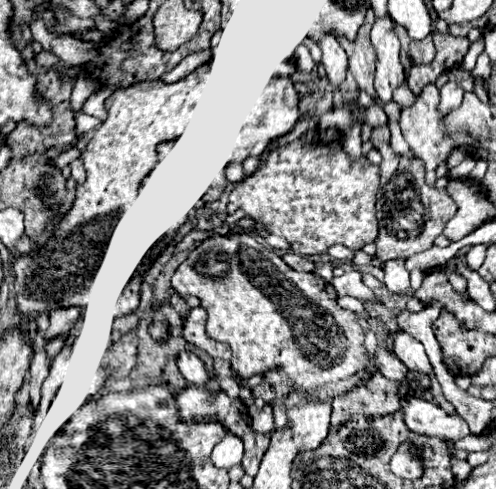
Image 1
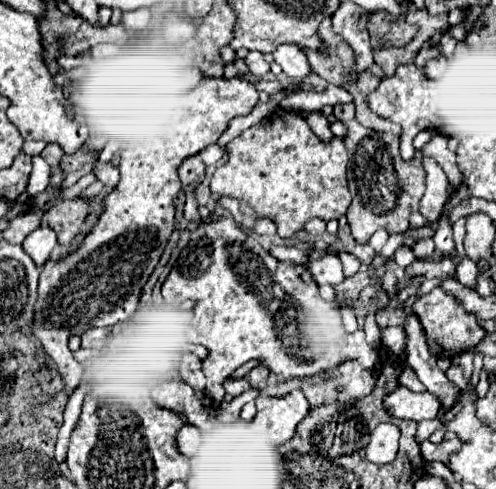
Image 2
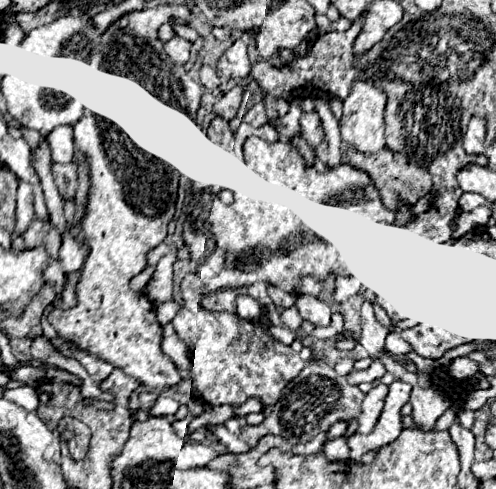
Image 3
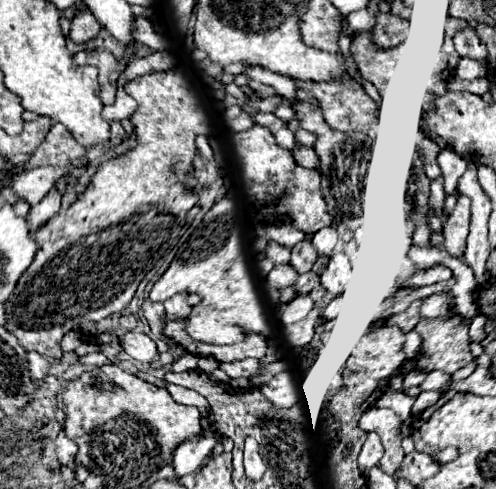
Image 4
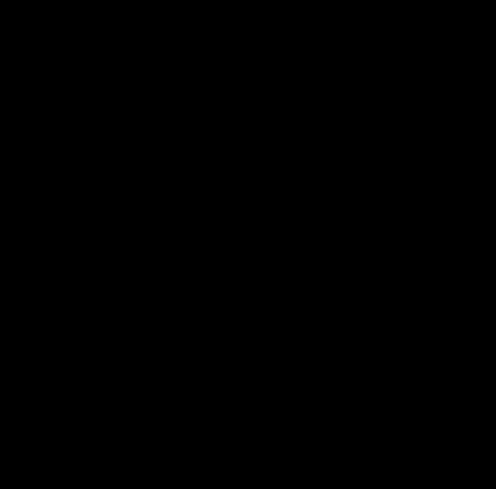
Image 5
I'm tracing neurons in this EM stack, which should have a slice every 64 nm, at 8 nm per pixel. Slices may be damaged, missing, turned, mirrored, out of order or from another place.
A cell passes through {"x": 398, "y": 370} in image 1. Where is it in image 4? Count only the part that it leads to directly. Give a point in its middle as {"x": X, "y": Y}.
{"x": 230, "y": 251}

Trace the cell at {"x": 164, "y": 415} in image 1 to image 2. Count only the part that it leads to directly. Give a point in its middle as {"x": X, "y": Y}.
{"x": 123, "y": 456}

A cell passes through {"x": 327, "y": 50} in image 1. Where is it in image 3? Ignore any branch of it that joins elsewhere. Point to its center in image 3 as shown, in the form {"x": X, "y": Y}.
{"x": 190, "y": 455}

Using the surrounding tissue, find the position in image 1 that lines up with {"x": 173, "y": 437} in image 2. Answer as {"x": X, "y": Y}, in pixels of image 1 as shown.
{"x": 217, "y": 452}

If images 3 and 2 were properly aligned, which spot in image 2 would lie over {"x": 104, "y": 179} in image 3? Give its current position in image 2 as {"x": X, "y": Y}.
{"x": 94, "y": 238}

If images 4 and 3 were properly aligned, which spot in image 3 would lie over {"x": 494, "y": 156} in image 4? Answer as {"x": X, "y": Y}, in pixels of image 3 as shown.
{"x": 371, "y": 475}

